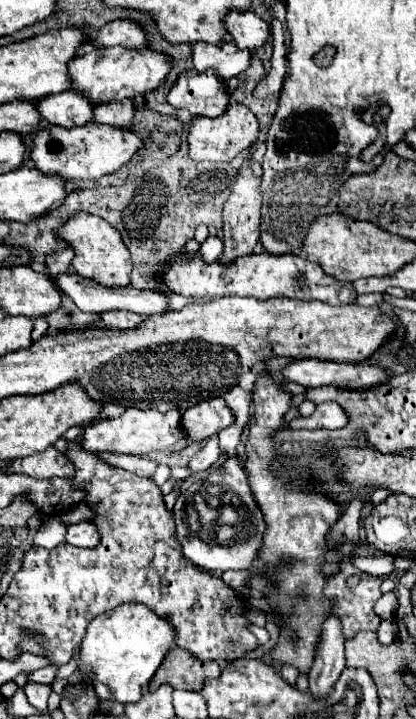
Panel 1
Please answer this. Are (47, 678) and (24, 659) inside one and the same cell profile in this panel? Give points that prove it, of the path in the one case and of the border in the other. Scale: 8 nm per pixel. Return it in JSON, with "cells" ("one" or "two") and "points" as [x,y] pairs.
{"cells":"two","points":[[29,674],[32,673],[32,671],[38,671],[38,669],[42,669],[42,667],[47,667],[50,664]]}

